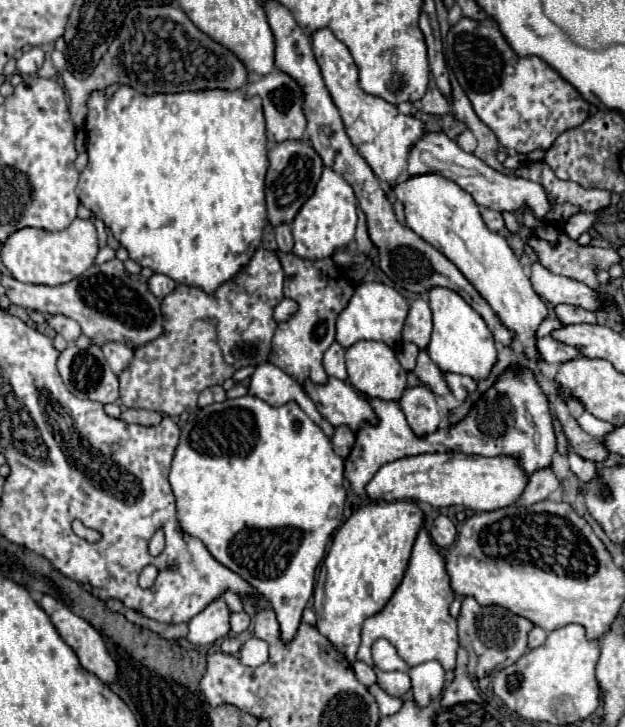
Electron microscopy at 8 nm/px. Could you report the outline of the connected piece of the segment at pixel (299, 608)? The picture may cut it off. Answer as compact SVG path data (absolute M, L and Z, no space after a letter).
M242 396L242 398L234 398L234 400L224 400L220 404L210 404L208 408L202 408L198 414L192 414L190 420L186 422L186 426L182 428L182 436L180 442L176 446L174 458L172 458L172 468L170 468L170 486L174 490L176 496L176 514L178 514L178 522L180 528L202 540L204 546L208 548L208 552L226 568L230 568L232 572L240 574L244 580L248 580L274 608L278 624L280 624L280 640L282 642L290 642L296 632L298 626L302 622L302 612L312 596L312 588L314 588L314 572L316 566L320 564L320 560L324 558L324 550L326 550L326 542L330 540L332 532L342 524L342 514L344 514L344 502L346 502L346 488L344 488L344 460L340 456L334 454L330 438L322 432L322 428L318 424L314 424L298 404L284 404L284 406L268 406L266 402L262 402L256 396Z

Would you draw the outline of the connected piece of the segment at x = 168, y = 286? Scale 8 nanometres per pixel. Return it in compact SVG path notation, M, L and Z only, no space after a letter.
M154 274L148 278L148 288L156 298L164 298L168 292L172 292L172 288L176 288L176 282L164 274Z

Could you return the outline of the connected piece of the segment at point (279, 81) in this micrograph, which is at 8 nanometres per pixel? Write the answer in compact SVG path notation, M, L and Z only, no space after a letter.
M274 72L268 74L256 82L250 82L246 86L246 96L260 96L264 104L264 118L266 118L266 136L268 142L284 142L284 140L300 140L304 136L306 120L302 112L302 98L304 94L300 92L300 86L284 72Z

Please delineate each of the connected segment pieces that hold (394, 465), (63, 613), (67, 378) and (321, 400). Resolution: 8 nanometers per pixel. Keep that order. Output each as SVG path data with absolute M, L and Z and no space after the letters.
M444 452L444 454L418 454L406 456L384 464L374 478L366 484L366 496L372 502L418 500L432 508L462 506L474 512L488 512L510 506L524 490L526 474L514 458L486 458L478 454Z
M44 594L42 598L40 598L40 608L48 614L48 618L52 620L52 624L54 624L54 628L58 630L58 634L62 636L62 640L76 652L76 656L80 658L80 664L88 670L88 672L92 672L92 674L96 674L102 682L106 682L106 684L110 684L114 678L116 678L116 662L112 660L112 656L108 654L108 650L106 650L106 646L104 646L104 640L102 640L102 636L84 620L84 618L80 618L80 616L76 616L74 612L70 612L60 600L56 600L56 598L52 598L52 596L48 596L48 594Z
M96 344L86 350L68 346L58 356L58 372L66 388L78 398L96 400L100 404L108 404L118 398L118 378Z
M328 378L324 384L314 384L312 380L304 380L302 388L332 426L346 424L356 432L364 420L372 420L372 408L348 382Z

